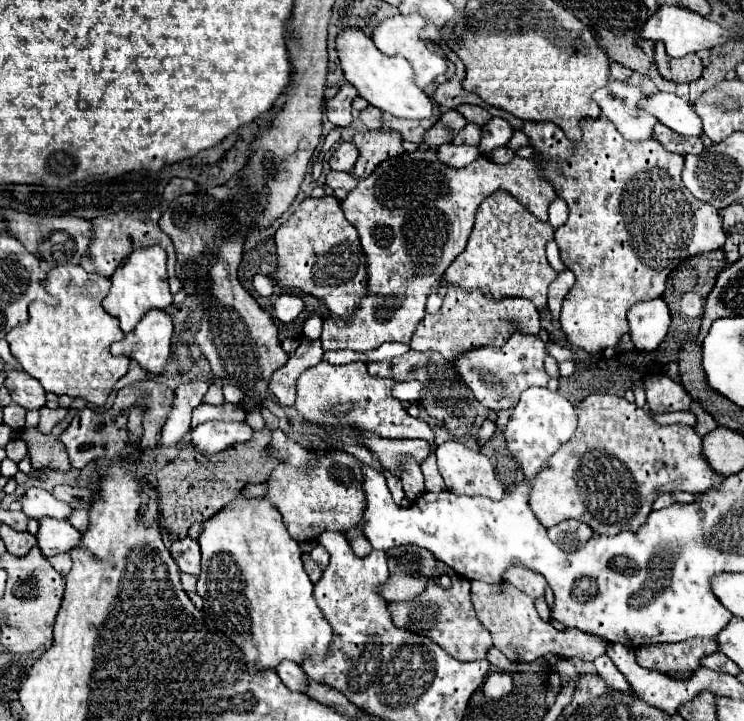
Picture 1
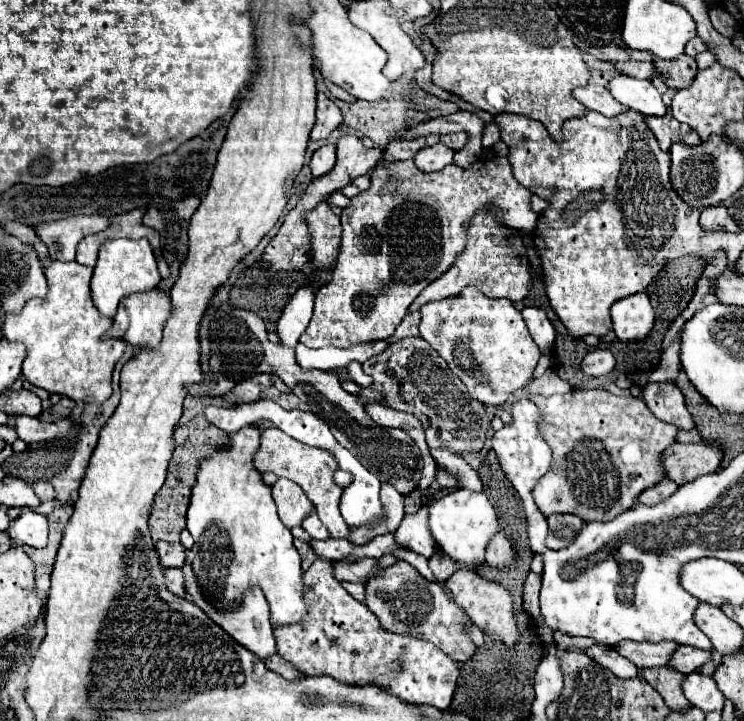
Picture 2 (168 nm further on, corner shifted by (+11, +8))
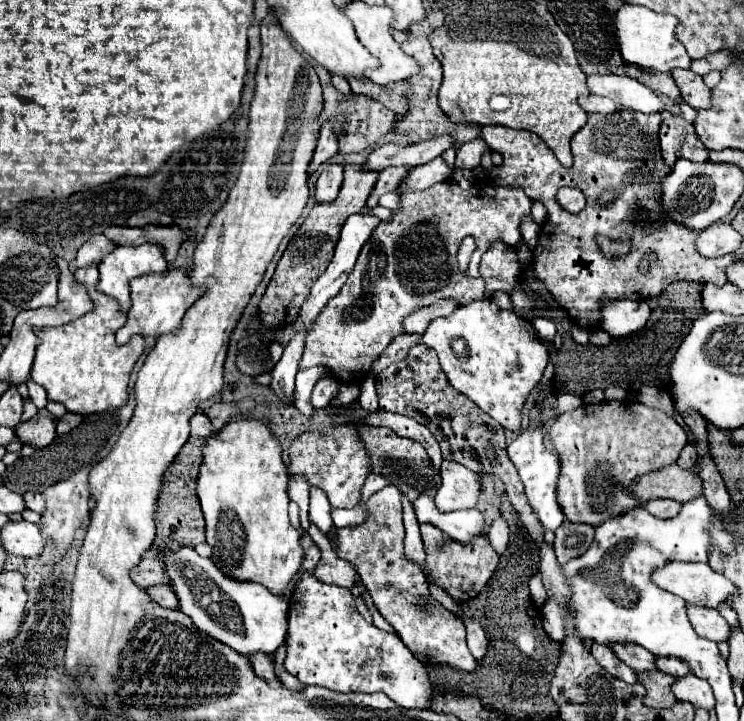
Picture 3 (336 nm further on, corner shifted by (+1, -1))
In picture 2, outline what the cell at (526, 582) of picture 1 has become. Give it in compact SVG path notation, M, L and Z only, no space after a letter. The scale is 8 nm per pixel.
M498 533L490 541L486 549L486 563L496 569L510 569L516 563L516 551L504 533Z

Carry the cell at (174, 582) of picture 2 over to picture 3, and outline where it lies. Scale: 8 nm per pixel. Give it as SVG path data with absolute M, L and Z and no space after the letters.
M158 584L158 586L150 586L150 588L146 588L146 592L150 594L150 598L158 604L158 606L162 606L162 608L176 608L178 606L178 598L176 598L176 594L174 594L174 590L170 588L170 586L166 586L166 584Z

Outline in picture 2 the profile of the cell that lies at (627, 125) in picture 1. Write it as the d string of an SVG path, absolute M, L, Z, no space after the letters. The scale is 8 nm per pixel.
M586 85L586 87L576 87L572 91L572 95L586 107L586 109L592 109L592 111L598 111L606 117L616 117L620 113L624 113L624 105L616 103L614 97L608 93L608 89L604 85Z

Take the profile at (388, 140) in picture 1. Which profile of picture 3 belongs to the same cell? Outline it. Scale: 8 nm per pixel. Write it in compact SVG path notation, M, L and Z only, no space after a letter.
M346 166L344 170L344 184L340 188L338 198L332 204L316 204L314 210L306 216L304 224L300 226L300 232L296 232L284 250L276 272L266 288L266 294L260 300L260 318L262 324L268 328L282 328L286 324L292 324L298 316L298 310L302 308L302 302L306 300L306 294L310 294L310 286L324 274L326 266L330 264L330 258L334 254L334 246L340 238L340 230L350 214L360 212L366 206L366 198L374 188L378 174L366 172L360 166Z

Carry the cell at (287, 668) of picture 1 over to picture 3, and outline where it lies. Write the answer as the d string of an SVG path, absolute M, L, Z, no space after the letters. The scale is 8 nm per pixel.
M174 536L166 540L166 548L156 548L156 556L164 562L168 584L174 586L174 594L178 594L178 604L180 604L178 610L190 616L198 630L202 630L204 634L210 634L210 638L216 638L218 642L234 648L236 652L244 656L254 654L254 652L274 654L276 648L284 644L286 630L288 630L288 600L286 598L278 598L276 594L270 594L270 590L266 590L260 584L238 582L222 574L222 570L218 570L218 566L210 558L202 558L190 546L180 546L174 540Z

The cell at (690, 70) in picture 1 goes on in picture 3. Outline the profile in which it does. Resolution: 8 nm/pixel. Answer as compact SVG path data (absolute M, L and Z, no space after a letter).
M672 70L672 78L682 92L682 100L694 110L710 108L710 88L702 82L702 76L690 70Z

